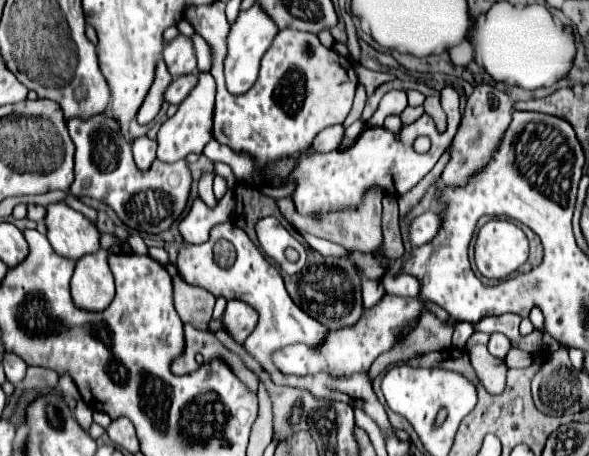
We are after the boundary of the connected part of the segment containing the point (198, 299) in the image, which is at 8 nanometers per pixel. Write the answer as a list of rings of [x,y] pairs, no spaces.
[[[173,264],[167,266],[167,270],[173,276],[173,288],[175,288],[175,310],[181,316],[183,322],[195,324],[197,328],[207,328],[211,314],[213,314],[213,302],[215,296],[209,294],[209,290],[199,286],[189,286],[181,280]]]

